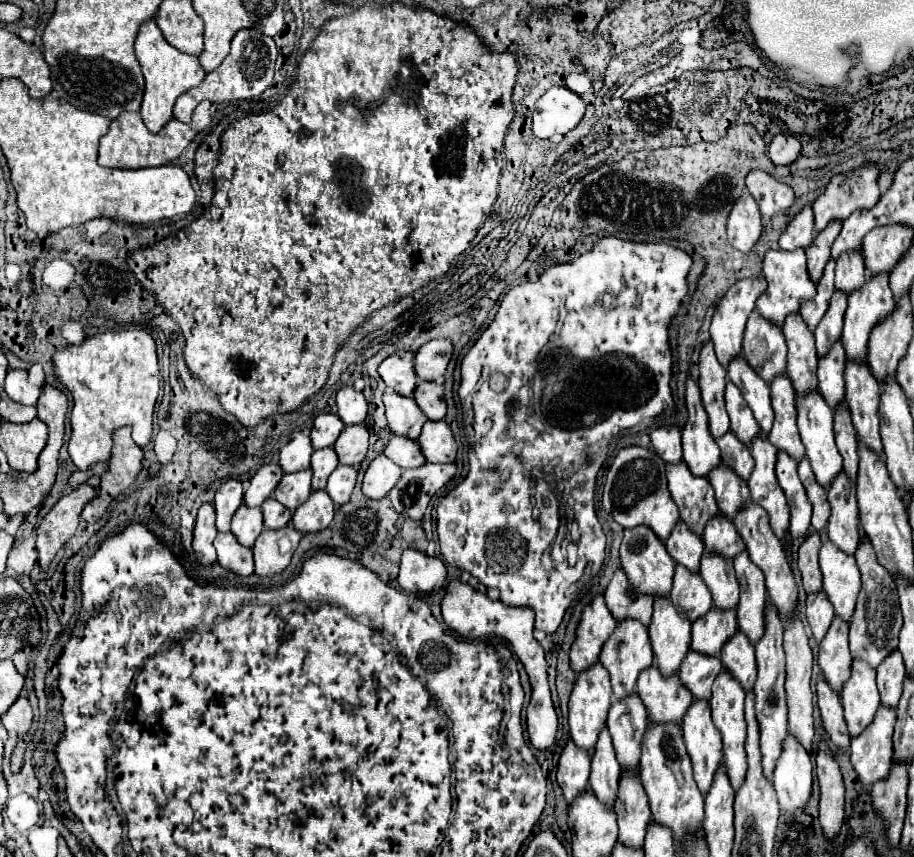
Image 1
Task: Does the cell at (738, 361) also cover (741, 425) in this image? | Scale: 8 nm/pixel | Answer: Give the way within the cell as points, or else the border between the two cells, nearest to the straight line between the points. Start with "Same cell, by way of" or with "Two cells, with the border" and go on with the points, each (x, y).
Two cells, with the border (728, 379), (731, 379), (731, 382), (741, 391), (745, 402), (753, 411), (755, 420), (759, 423), (760, 431)

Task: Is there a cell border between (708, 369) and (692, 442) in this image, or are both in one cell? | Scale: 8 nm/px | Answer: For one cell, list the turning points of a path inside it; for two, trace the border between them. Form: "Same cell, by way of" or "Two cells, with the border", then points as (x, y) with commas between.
Two cells, with the border (698, 384), (700, 388), (700, 395), (703, 406), (705, 407), (705, 412), (707, 412), (708, 414), (709, 430), (711, 431), (713, 438), (716, 439)

